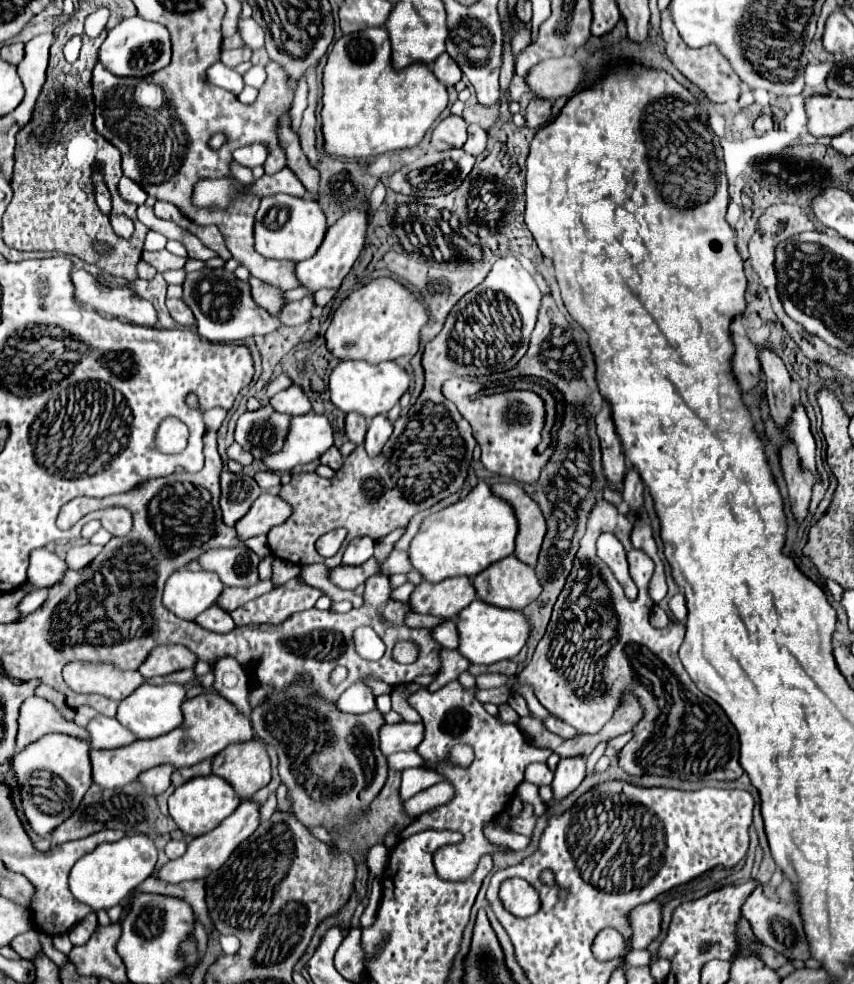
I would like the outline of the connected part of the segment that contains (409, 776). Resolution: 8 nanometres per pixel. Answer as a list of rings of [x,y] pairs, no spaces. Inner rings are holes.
[[[405,768],[403,770],[403,780],[401,780],[401,790],[399,790],[399,796],[401,800],[409,800],[411,796],[415,796],[417,792],[441,782],[443,778],[433,772],[433,770],[427,770],[427,768]]]

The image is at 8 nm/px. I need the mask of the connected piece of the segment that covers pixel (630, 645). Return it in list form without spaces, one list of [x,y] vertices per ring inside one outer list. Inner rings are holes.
[[[599,500],[589,514],[587,532],[581,538],[581,548],[575,558],[575,566],[567,578],[567,584],[553,608],[551,622],[547,626],[545,636],[535,648],[531,662],[517,674],[519,684],[529,684],[537,700],[545,706],[545,710],[577,728],[581,734],[597,734],[603,724],[613,716],[617,706],[623,704],[625,694],[635,694],[643,708],[643,718],[633,726],[633,738],[619,752],[619,766],[633,778],[641,778],[645,774],[651,776],[669,776],[687,782],[699,780],[737,780],[743,774],[739,764],[739,740],[737,730],[729,722],[727,714],[699,688],[693,684],[689,674],[685,672],[677,652],[685,638],[685,626],[681,622],[671,622],[665,630],[657,630],[649,624],[649,612],[653,600],[647,596],[647,584],[653,576],[653,560],[631,546],[629,540],[631,522],[625,514],[621,514],[613,504]],[[611,532],[625,546],[629,556],[629,568],[633,580],[639,588],[639,596],[635,602],[629,602],[617,584],[611,570],[597,558],[595,542],[599,534]]]

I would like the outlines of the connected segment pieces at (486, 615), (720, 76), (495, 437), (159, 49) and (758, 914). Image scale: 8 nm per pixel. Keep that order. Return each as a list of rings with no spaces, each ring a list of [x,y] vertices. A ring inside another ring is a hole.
[[[473,600],[465,610],[459,612],[457,632],[459,632],[457,650],[461,656],[465,656],[471,664],[495,664],[501,660],[515,658],[521,652],[529,636],[529,624],[521,612],[503,610],[489,606],[481,600]]]
[[[667,10],[661,12],[661,28],[663,28],[667,56],[671,58],[671,62],[675,64],[677,70],[681,70],[693,84],[697,84],[711,102],[737,102],[741,80],[715,46],[703,46],[699,50],[689,48],[689,46],[681,46],[681,36],[677,34],[675,28],[671,28],[671,16]]]
[[[467,378],[447,380],[443,394],[453,400],[463,418],[469,420],[473,436],[481,446],[481,462],[489,472],[531,486],[539,480],[541,470],[549,460],[547,454],[537,454],[537,446],[541,444],[539,430],[543,430],[545,424],[545,402],[541,396],[531,390],[511,390],[501,394],[479,394],[477,398],[471,398]],[[529,430],[535,430],[535,434],[531,434]]]
[[[139,16],[125,18],[115,28],[109,30],[105,42],[99,48],[99,62],[115,76],[133,76],[133,78],[149,76],[171,62],[169,32],[165,26],[157,22],[147,22]]]
[[[751,892],[751,896],[747,896],[747,900],[743,902],[741,914],[751,922],[751,928],[755,932],[755,936],[759,936],[759,940],[767,946],[771,946],[773,950],[781,952],[783,956],[787,956],[789,960],[797,958],[797,960],[807,960],[809,958],[809,948],[805,942],[805,934],[803,934],[803,924],[799,918],[799,912],[795,908],[793,902],[779,902],[779,900],[769,900],[765,898],[763,892]]]

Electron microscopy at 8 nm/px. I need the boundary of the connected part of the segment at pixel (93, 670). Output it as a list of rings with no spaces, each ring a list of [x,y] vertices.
[[[83,662],[67,664],[63,668],[63,676],[67,686],[75,692],[95,692],[117,702],[127,698],[145,682],[139,672],[121,672],[107,664],[93,666]]]

